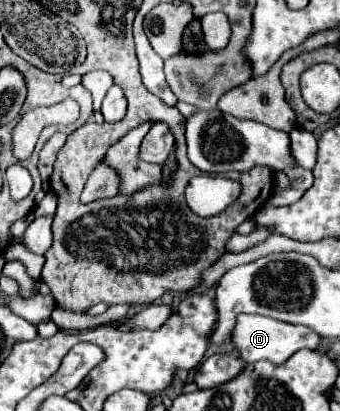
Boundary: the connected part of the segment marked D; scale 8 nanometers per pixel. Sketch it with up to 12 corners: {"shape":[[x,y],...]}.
{"shape":[[239,314],[231,344],[245,362],[283,364],[319,348],[305,326]]}

